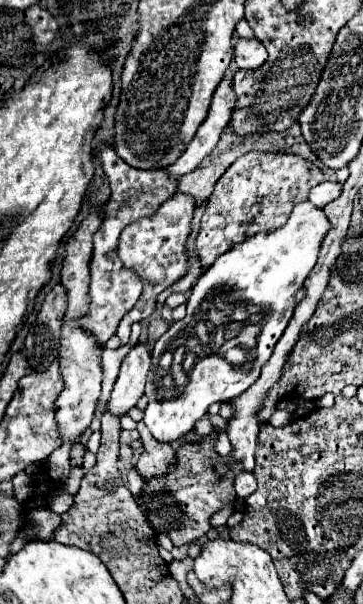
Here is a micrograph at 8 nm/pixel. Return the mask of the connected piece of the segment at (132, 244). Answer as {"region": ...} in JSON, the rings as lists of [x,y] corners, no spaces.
{"region":[[[173,195],[167,201],[163,201],[163,205],[155,211],[155,215],[151,217],[143,217],[131,225],[127,225],[121,231],[119,237],[119,259],[123,261],[125,267],[133,269],[135,273],[139,273],[141,281],[143,281],[143,293],[139,297],[139,301],[135,303],[135,307],[121,319],[119,327],[117,327],[117,337],[121,339],[121,345],[127,343],[129,333],[131,333],[131,323],[135,321],[143,321],[147,319],[153,309],[155,309],[155,301],[157,295],[167,289],[171,283],[175,283],[179,277],[185,275],[187,271],[187,257],[185,257],[185,239],[191,231],[189,223],[193,217],[193,209],[195,209],[195,201],[193,197],[187,195]]]}

